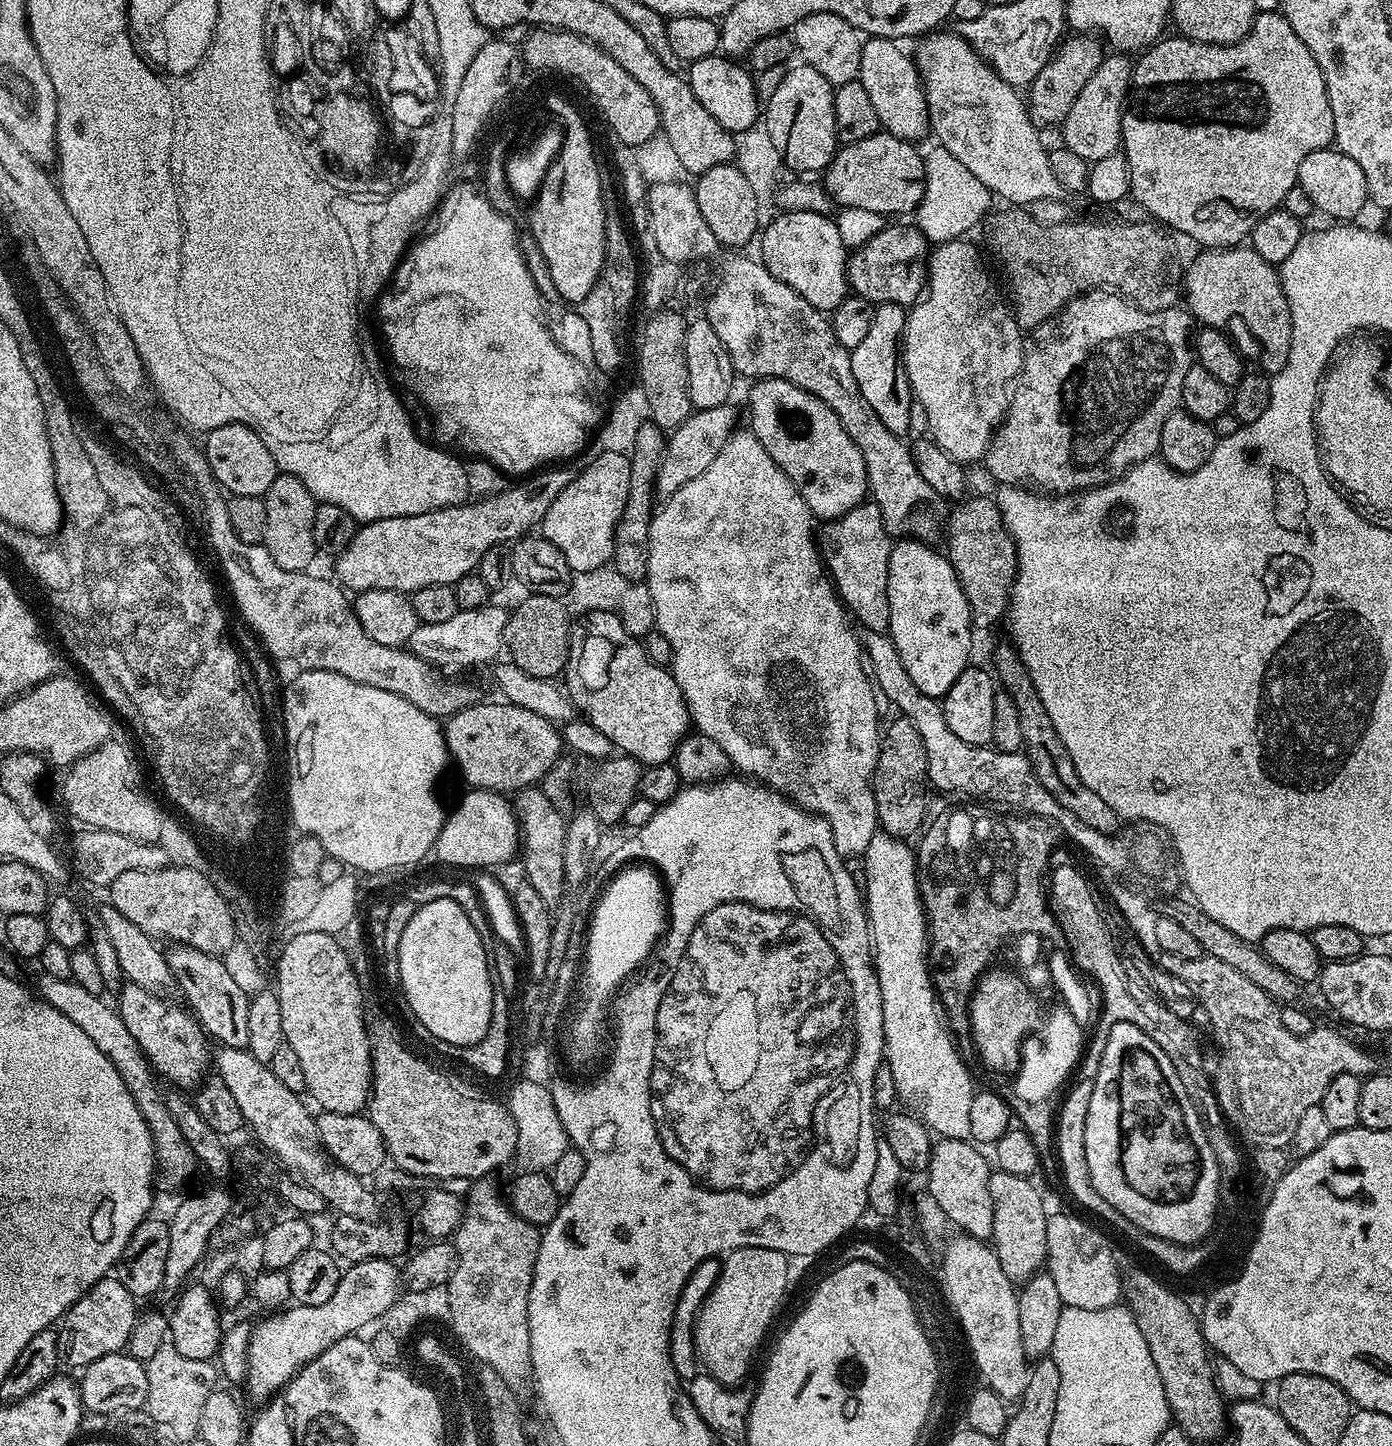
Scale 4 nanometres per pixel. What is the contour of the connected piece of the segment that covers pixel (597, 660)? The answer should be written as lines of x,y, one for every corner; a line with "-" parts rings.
615,611
585,612
573,623
571,638
572,645
568,651
568,664
562,673
562,684
577,713
602,730
602,734
610,738
613,749
634,757
641,765
669,763
676,755
676,747
690,731
688,704
671,671
649,658
643,643
628,633

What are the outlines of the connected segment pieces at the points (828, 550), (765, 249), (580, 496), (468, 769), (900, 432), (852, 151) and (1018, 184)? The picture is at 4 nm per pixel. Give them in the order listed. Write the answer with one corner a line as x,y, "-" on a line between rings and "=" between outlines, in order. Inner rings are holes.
871,502
859,504
854,510
842,514
837,520
829,520
818,532
818,547
824,567
847,611
870,632
887,633
890,622
890,598
888,597
888,571
890,570
890,550
894,540
888,535
882,522
882,510
=
780,212
772,221
765,223
759,237
759,259
778,278
786,282
794,294
802,294
806,302
819,312
830,314
849,295
849,249
843,244
838,226
831,215
813,212
=
606,451
599,455
589,459
578,476
550,503
542,521
544,539
562,550
562,558
566,558
573,573
598,570
611,561
614,534
622,510
626,510
626,494
630,494
629,457
=
477,702
471,708
463,708
461,712
447,717
443,725
444,741
448,747
451,763
456,764
464,780
472,788
485,788
488,792
515,794
521,788
539,785
557,760
562,756
562,732
555,723
548,721
531,710
507,702
500,704
483,704
=
901,304
877,305
873,309
870,331
866,334
866,338
862,338
862,342
858,342
856,348
851,349
852,357
850,358
850,366
854,370
854,382
858,382
858,390
862,390
862,394
865,396
866,402
870,402
874,414
878,414
878,418
882,418
882,426
886,426
886,430
890,430
890,434
901,438
907,437
908,427
912,424
912,408
914,412
912,387
908,384
908,375
904,373
902,363
902,337
905,319
906,310
=
883,130
874,133
870,138
862,138
862,142
845,144
832,157
822,176
822,183
828,191
833,205
843,208
860,207
862,210
874,211
885,218
900,218
903,212
915,213
923,200
924,159
922,152
911,140
903,140
=
937,30
919,41
914,51
916,68
928,98
928,122
931,135
952,155
953,161
966,166
978,182
982,182
993,197
1000,196
1012,206
1030,206
1039,200
1060,200
1066,190
1054,178
1049,149
1040,141
1041,129
1034,123
1029,105
1018,96
1017,85
1008,84
968,45
963,35

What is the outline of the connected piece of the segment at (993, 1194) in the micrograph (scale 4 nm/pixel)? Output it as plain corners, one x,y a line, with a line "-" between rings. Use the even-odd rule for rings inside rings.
999,1170
993,1171
990,1178
990,1202
994,1202
994,1230
990,1237
990,1247
996,1252
1006,1277
1016,1286
1023,1285
1037,1275
1045,1267
1048,1259
1046,1226
1050,1212
1048,1208
1044,1209
1044,1200
1032,1183
1029,1177
1006,1174

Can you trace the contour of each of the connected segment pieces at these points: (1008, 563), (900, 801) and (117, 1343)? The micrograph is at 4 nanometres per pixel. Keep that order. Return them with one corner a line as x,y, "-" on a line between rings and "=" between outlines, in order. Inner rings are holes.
991,495
963,500
948,513
946,555
966,594
973,629
992,628
1005,619
1008,611
1008,598
1016,580
1016,541
1006,530
1000,507
=
895,718
883,729
880,737
880,753
872,779
876,819
879,827
889,836
909,838
925,827
928,812
928,763
926,746
922,746
922,734
914,727
914,722
=
115,1275
104,1276
74,1306
70,1306
58,1324
60,1338
60,1355
65,1365
76,1370
83,1370
90,1362
98,1362
98,1358
106,1358
106,1354
114,1354
127,1349
128,1339
136,1325
138,1315
137,1297
122,1286

